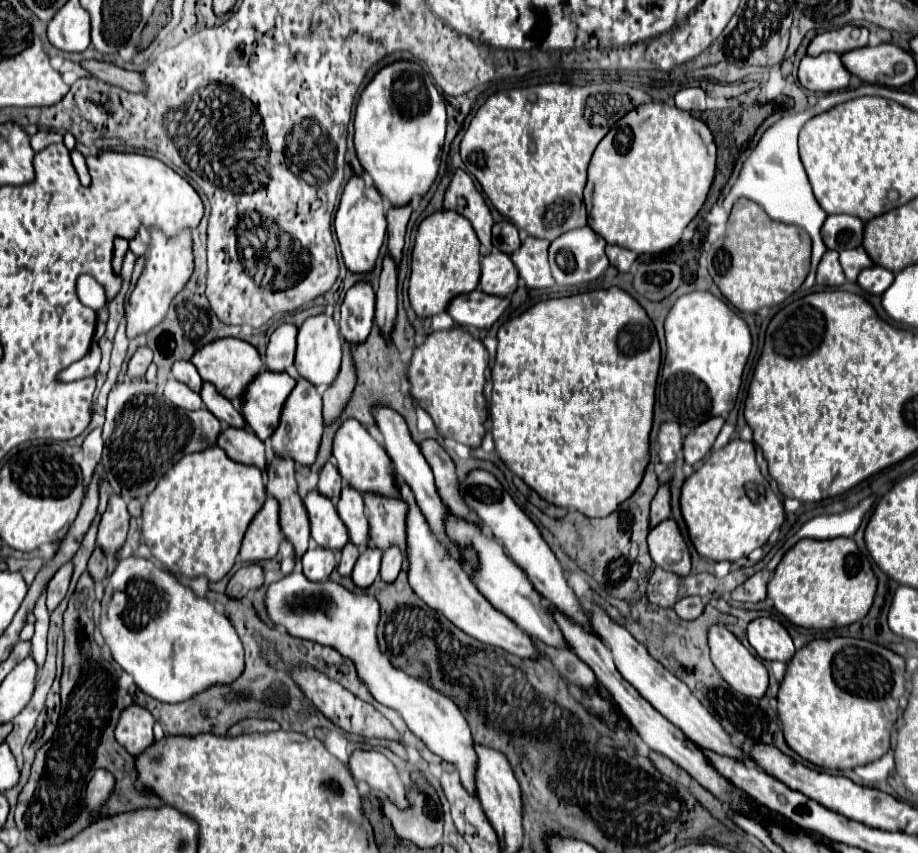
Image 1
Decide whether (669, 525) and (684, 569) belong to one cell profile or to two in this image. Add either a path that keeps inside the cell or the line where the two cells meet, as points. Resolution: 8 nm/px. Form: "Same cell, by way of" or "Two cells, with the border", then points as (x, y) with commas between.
Same cell, by way of (686, 558)

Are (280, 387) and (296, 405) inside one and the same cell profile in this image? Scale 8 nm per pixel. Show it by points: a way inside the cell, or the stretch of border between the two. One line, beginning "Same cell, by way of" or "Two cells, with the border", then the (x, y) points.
Two cells, with the border (270, 438), (280, 424), (287, 396), (290, 396), (292, 389), (296, 386), (296, 376)

